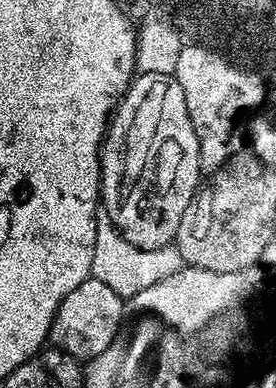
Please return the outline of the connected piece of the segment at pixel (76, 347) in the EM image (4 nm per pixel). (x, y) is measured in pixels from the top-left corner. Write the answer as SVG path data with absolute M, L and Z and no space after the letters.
M87 277L64 297L52 317L50 342L57 350L64 350L77 360L90 360L106 350L119 333L126 317L126 302L107 284Z

